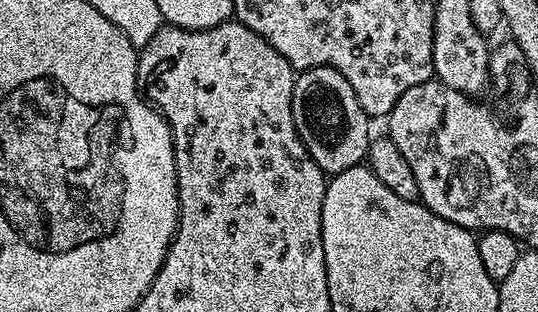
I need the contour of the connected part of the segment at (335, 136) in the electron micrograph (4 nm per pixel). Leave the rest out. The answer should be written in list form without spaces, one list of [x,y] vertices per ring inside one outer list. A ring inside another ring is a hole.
[[[304,69],[296,76],[293,87],[293,99],[291,100],[293,111],[293,123],[301,143],[307,148],[307,153],[321,167],[324,174],[334,175],[345,171],[354,165],[364,164],[367,156],[367,148],[373,140],[373,132],[367,124],[369,118],[367,112],[357,103],[357,95],[353,95],[353,87],[345,83],[345,79],[335,69]]]

